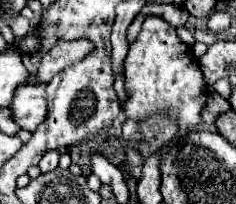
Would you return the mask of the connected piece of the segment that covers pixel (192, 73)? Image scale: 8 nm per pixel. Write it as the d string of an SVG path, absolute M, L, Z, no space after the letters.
M146 16L142 30L130 44L128 56L124 60L124 86L128 92L128 100L124 104L128 118L142 120L160 112L172 118L180 116L180 132L192 130L202 122L200 112L208 94L198 60L194 58L192 48L178 40L176 30L164 18Z

